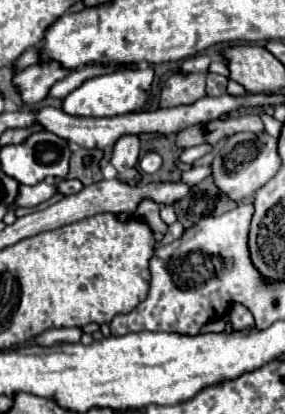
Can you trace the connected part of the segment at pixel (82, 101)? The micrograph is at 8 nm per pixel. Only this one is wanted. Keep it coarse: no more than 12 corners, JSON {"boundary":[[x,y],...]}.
{"boundary":[[155,72],[91,78],[63,100],[71,116],[141,110]]}

